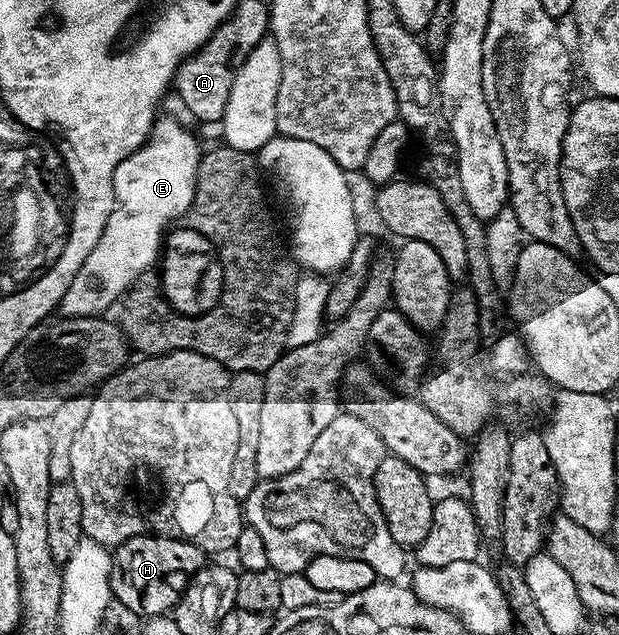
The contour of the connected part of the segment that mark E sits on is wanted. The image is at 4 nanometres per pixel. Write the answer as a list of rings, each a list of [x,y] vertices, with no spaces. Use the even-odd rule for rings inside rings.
[[[171,116],[161,117],[153,125],[147,142],[114,168],[116,206],[98,244],[94,244],[94,252],[86,256],[86,264],[78,268],[78,276],[74,276],[62,296],[58,310],[63,317],[103,315],[108,312],[104,310],[117,301],[116,306],[131,287],[151,271],[155,262],[157,265],[166,231],[187,212],[194,200],[202,145],[188,129]]]

